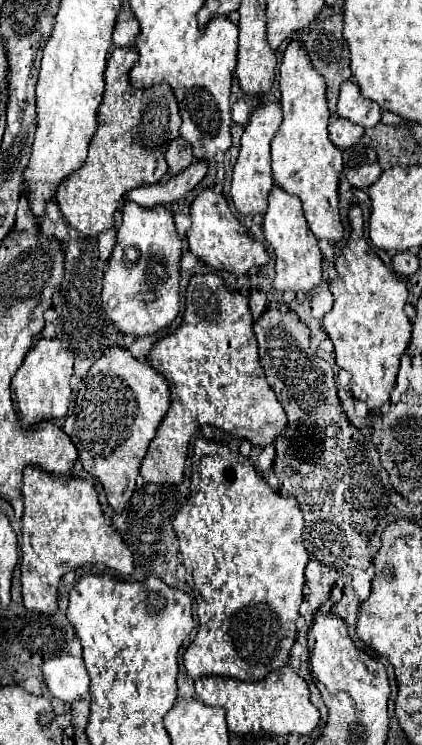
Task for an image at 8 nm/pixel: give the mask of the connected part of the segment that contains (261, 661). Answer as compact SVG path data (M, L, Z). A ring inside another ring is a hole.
M199 433L193 443L189 503L173 519L173 529L187 569L187 583L197 599L199 617L197 637L183 655L187 675L193 681L219 675L257 683L285 667L295 643L295 623L303 601L303 573L309 563L303 543L303 515L297 501L273 491L245 457L231 453L227 445L207 441Z

